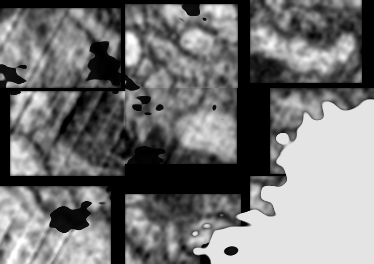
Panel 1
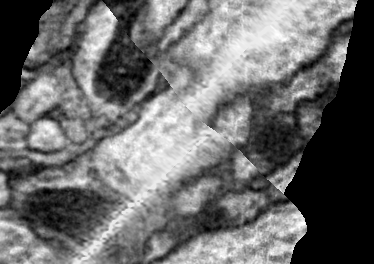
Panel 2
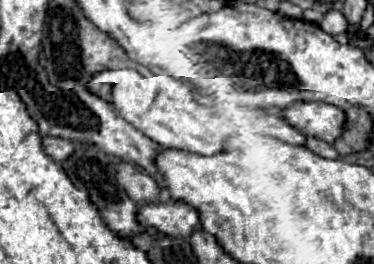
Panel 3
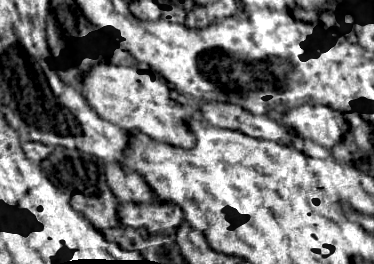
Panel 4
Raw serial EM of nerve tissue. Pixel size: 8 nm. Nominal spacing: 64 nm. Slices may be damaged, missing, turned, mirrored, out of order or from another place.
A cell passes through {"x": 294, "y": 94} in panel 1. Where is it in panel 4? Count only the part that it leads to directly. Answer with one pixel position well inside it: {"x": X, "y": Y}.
{"x": 320, "y": 123}

